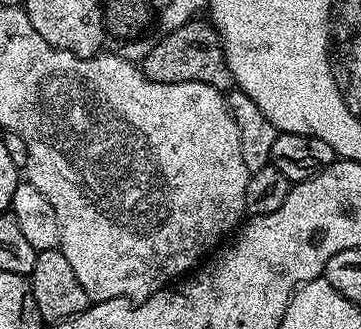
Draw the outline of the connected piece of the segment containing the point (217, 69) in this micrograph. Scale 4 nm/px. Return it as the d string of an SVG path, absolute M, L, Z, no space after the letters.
M192 20L173 32L163 34L160 42L141 61L143 75L161 84L178 82L204 82L221 91L232 89L229 64L225 60L219 31L207 20Z

